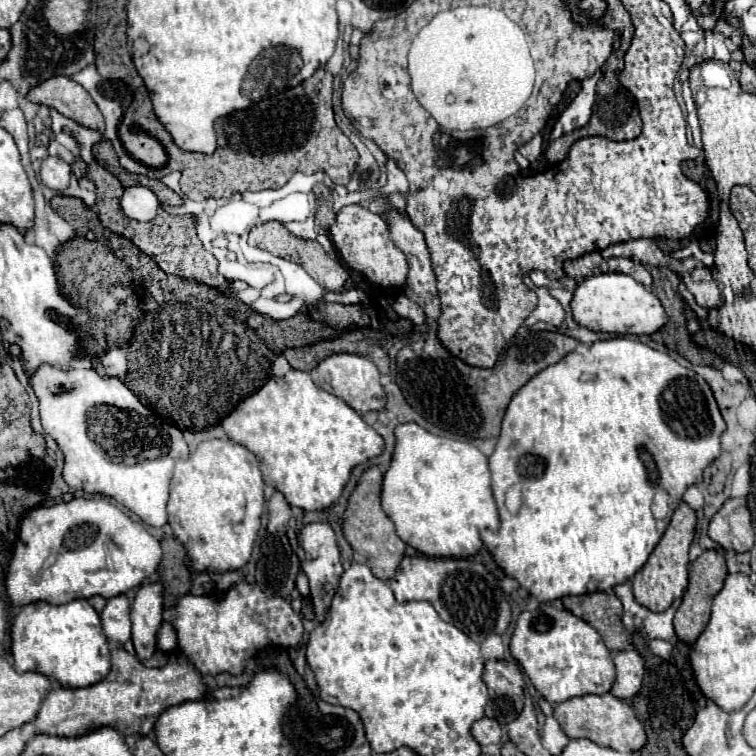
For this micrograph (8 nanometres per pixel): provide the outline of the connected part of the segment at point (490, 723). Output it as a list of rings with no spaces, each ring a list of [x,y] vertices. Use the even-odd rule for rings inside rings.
[[[482,718],[482,720],[478,720],[478,722],[472,726],[472,736],[480,742],[480,746],[502,742],[500,726],[498,726],[496,720],[490,720],[490,718]]]

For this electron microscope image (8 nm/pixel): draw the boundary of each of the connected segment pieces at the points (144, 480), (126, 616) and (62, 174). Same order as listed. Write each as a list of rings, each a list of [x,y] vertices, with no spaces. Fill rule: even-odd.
[[[44,364],[30,376],[30,384],[40,400],[42,426],[66,458],[62,472],[66,484],[88,494],[110,496],[148,526],[162,528],[168,522],[166,502],[174,464],[188,458],[182,432],[150,420],[150,410],[120,378],[100,376],[94,368],[58,372]],[[60,386],[68,388],[68,392],[62,392]]]
[[[124,594],[108,598],[104,610],[100,612],[100,618],[108,640],[122,644],[130,640],[130,604]]]
[[[46,156],[46,158],[42,160],[42,166],[40,166],[40,178],[42,178],[44,184],[56,184],[56,190],[62,192],[62,190],[68,188],[70,176],[72,176],[70,164],[66,164],[62,158]]]

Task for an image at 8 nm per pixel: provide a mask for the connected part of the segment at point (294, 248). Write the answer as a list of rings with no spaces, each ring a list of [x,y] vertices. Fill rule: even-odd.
[[[266,222],[266,224],[260,224],[260,226],[254,226],[250,230],[250,238],[248,238],[248,244],[250,246],[256,246],[256,248],[262,248],[274,256],[280,256],[280,258],[286,258],[286,260],[292,260],[296,264],[300,264],[322,288],[330,290],[330,292],[342,292],[346,288],[352,288],[352,278],[350,274],[344,270],[344,266],[328,256],[322,246],[318,242],[310,242],[310,240],[302,240],[302,238],[296,238],[294,234],[290,234],[286,230],[284,224],[280,222]]]

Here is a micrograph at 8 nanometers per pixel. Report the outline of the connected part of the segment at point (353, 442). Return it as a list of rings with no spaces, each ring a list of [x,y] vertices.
[[[290,370],[282,378],[270,378],[254,396],[246,398],[222,422],[224,432],[244,448],[248,448],[260,462],[264,480],[280,490],[290,506],[302,510],[324,510],[336,504],[344,486],[350,480],[354,466],[376,458],[384,450],[384,438],[364,422],[344,400],[320,390],[308,372]]]

